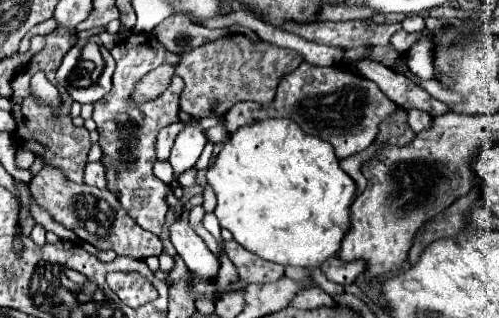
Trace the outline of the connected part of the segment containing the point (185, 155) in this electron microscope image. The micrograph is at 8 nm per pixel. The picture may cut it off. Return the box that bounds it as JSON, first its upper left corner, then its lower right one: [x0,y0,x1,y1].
[169,125,207,189]

